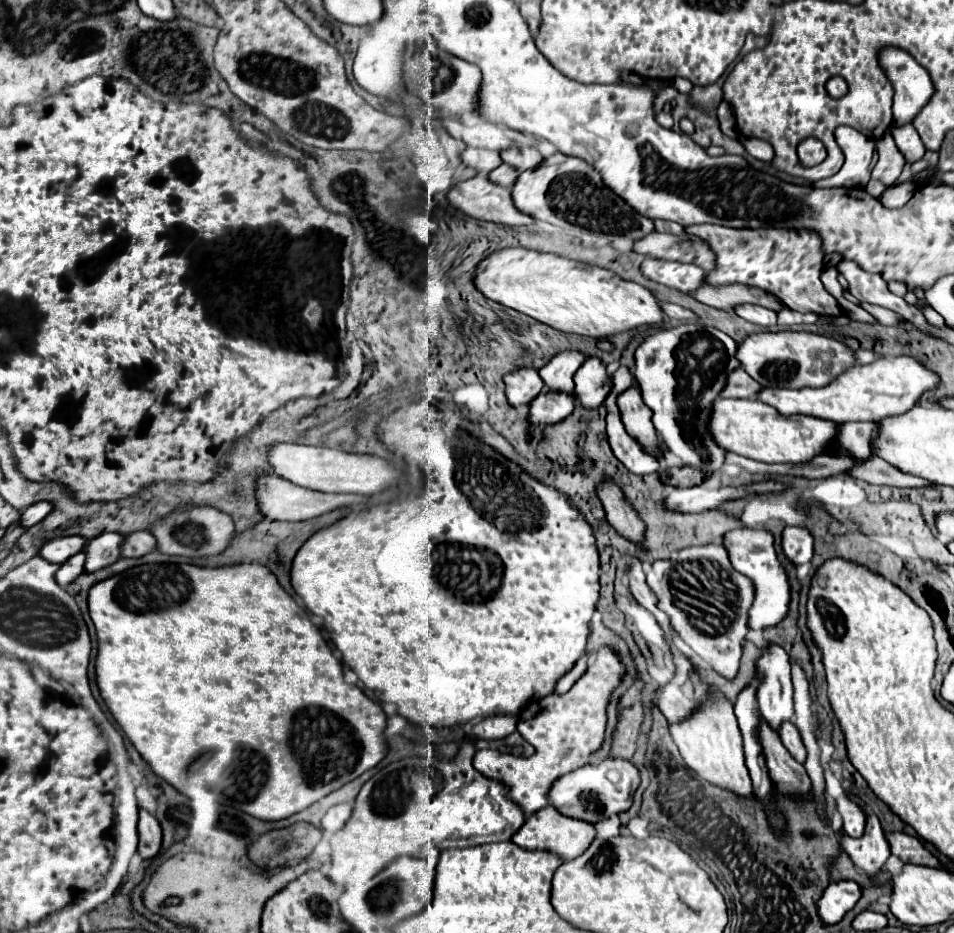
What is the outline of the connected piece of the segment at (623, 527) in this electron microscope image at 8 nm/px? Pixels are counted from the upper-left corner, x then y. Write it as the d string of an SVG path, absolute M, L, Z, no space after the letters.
M606 482L602 486L598 486L598 496L604 504L606 510L606 518L608 522L628 540L640 542L642 540L642 532L644 532L644 522L640 520L640 516L634 512L634 508L626 502L624 494L620 492L620 488L612 482Z

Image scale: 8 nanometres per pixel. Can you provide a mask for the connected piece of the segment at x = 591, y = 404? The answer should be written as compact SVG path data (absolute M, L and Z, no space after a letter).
M588 358L578 374L574 374L574 398L578 398L580 406L586 406L586 410L596 410L602 406L606 394L610 392L610 386L606 380L606 366L598 358Z

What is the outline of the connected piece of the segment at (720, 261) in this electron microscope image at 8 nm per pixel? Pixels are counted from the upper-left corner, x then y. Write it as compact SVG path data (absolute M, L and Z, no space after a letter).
M716 224L688 226L688 234L694 234L710 244L716 252L716 270L706 274L706 284L750 284L776 294L784 306L798 312L818 314L842 314L838 300L826 292L820 282L824 252L820 250L820 238L808 230L778 230L778 228L724 228Z

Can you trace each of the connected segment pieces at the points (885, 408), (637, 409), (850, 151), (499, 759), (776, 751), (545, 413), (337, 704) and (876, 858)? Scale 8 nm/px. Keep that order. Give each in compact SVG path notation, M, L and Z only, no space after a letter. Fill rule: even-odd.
M886 356L878 358L866 366L854 366L840 374L834 382L824 388L802 388L802 390L774 390L764 388L758 392L758 400L774 406L780 414L810 414L816 418L832 422L852 422L852 420L872 420L880 422L882 418L898 416L912 410L920 396L932 392L938 386L938 376L922 362L910 356Z
M628 388L618 396L618 408L622 414L622 424L626 428L626 432L656 460L662 460L664 454L662 450L658 450L660 440L658 434L652 426L652 412L650 408L642 402L640 390L638 388Z
M838 126L836 128L836 142L842 148L846 162L840 168L838 174L813 182L813 188L828 188L828 186L866 186L870 180L870 166L876 143L868 140L864 134L850 126Z
M600 648L584 676L566 694L550 694L522 710L516 730L534 747L535 752L530 758L512 758L510 754L476 750L472 762L474 768L486 778L502 782L510 800L522 808L524 816L544 808L548 804L546 792L550 790L550 784L562 774L584 766L588 756L600 748L606 728L606 702L622 674L624 666L618 662L616 654L608 648Z
M760 716L758 722L758 740L766 758L766 768L770 778L776 782L778 790L784 796L806 796L812 788L812 782L800 762L792 758L792 754L782 746L776 730L770 730L770 724Z
M546 392L534 398L530 404L530 442L540 442L542 440L542 430L546 426L552 426L554 422L562 422L568 414L574 410L574 398L568 394L556 394L556 392Z
M144 564L130 568L122 574L116 574L108 580L98 582L88 596L90 618L96 626L98 636L98 658L96 658L96 680L108 710L114 714L116 722L122 726L134 748L142 754L142 758L152 766L152 770L162 776L176 790L186 792L184 776L188 768L198 760L200 754L216 754L216 752L232 752L232 796L224 796L226 806L242 806L244 802L244 782L252 786L252 816L258 820L274 822L288 818L296 812L306 810L320 798L330 792L342 788L344 784L356 780L366 770L374 768L388 752L388 746L382 738L382 730L386 728L386 714L380 704L370 700L358 686L348 684L344 680L342 664L328 648L320 630L308 620L304 608L300 608L288 592L278 584L276 576L260 564L238 564L226 568L198 568L192 564Z
M872 812L868 814L866 832L860 840L854 838L852 842L848 842L848 854L860 870L864 870L868 876L876 876L880 872L882 864L890 856L890 846L886 842L886 836L880 828L878 818ZM860 840L862 840L862 844L860 844Z

